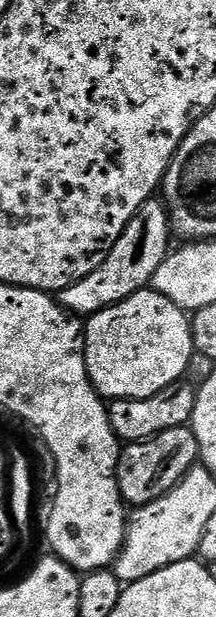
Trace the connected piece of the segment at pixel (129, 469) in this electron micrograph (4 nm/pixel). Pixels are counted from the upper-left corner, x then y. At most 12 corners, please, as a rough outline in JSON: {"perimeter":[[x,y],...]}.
{"perimeter":[[189,425],[129,442],[118,486],[130,507],[168,495],[199,461]]}

